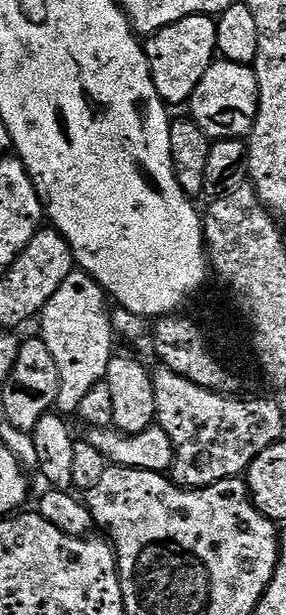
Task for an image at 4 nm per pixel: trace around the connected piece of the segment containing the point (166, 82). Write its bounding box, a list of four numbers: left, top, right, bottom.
[146,16,217,106]

